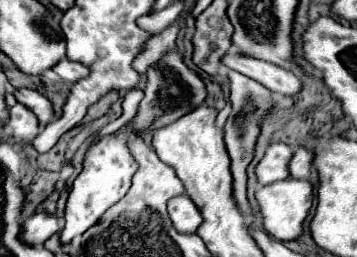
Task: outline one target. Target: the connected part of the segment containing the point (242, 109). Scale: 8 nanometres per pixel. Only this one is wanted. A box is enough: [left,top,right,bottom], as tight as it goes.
[225,71,271,213]

